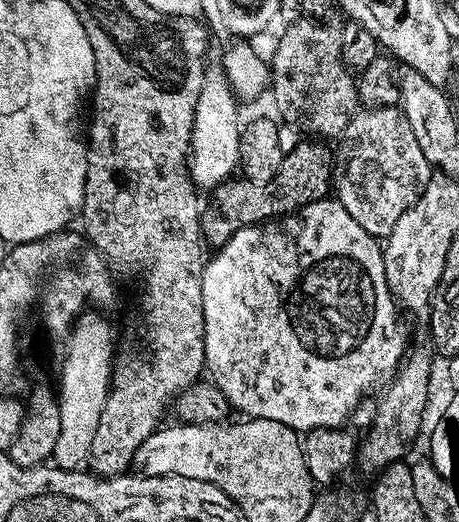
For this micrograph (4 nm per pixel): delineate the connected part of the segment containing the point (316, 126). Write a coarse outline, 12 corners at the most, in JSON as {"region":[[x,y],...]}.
{"region":[[301,16],[270,57],[275,113],[334,140],[359,111],[337,23]]}

